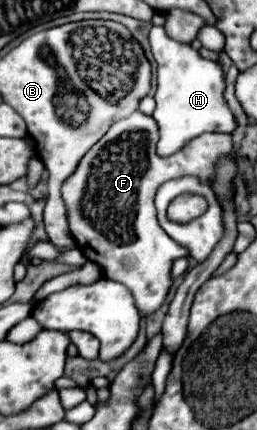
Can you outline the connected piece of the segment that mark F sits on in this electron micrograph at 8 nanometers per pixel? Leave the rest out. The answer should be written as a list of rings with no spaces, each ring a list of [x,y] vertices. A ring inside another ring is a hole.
[[[134,111],[108,129],[108,133],[82,157],[74,175],[62,185],[70,231],[78,249],[90,261],[98,263],[108,279],[130,289],[142,315],[150,315],[162,305],[172,283],[172,261],[188,255],[188,251],[172,241],[158,225],[154,207],[158,185],[184,175],[196,175],[202,183],[210,183],[218,157],[234,157],[232,139],[222,133],[202,133],[170,157],[160,157],[156,153],[158,139],[160,131],[154,117]]]

